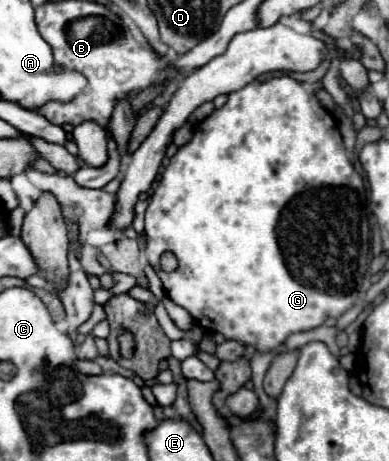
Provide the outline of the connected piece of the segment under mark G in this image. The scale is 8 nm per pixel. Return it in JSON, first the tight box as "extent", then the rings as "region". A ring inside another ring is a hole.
{"extent":[145,76,369,352],"region":[[[289,76],[271,78],[267,82],[251,82],[237,92],[229,94],[229,100],[223,108],[215,110],[209,118],[205,118],[193,138],[179,148],[179,152],[171,158],[169,166],[161,174],[161,180],[151,196],[149,208],[145,212],[145,254],[149,264],[159,274],[167,296],[193,314],[195,322],[205,330],[221,332],[227,340],[237,340],[245,346],[255,346],[261,352],[269,352],[285,342],[285,338],[293,332],[313,330],[325,322],[325,318],[339,318],[347,312],[359,296],[359,288],[367,270],[367,252],[369,252],[369,224],[365,214],[365,186],[363,178],[351,166],[345,156],[345,146],[333,116],[319,104],[311,90],[305,90],[303,84]],[[163,252],[173,252],[179,260],[179,268],[175,272],[163,272],[159,268],[159,256]]]}

